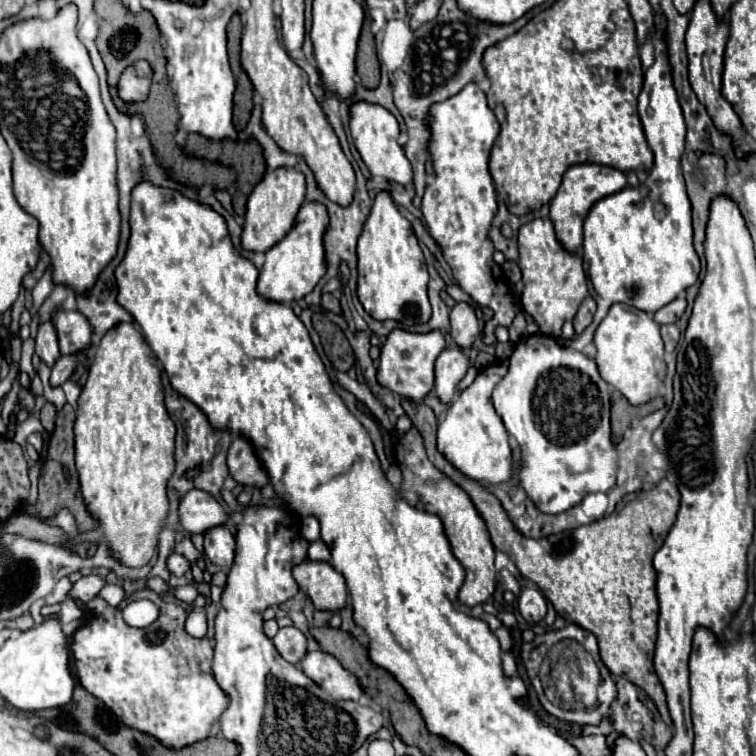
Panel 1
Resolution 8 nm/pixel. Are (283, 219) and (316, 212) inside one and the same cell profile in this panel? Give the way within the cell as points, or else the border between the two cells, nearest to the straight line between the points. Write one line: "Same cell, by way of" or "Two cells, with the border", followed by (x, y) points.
Two cells, with the border (265, 252), (271, 249), (275, 243), (279, 243), (291, 231), (297, 213), (306, 200)

